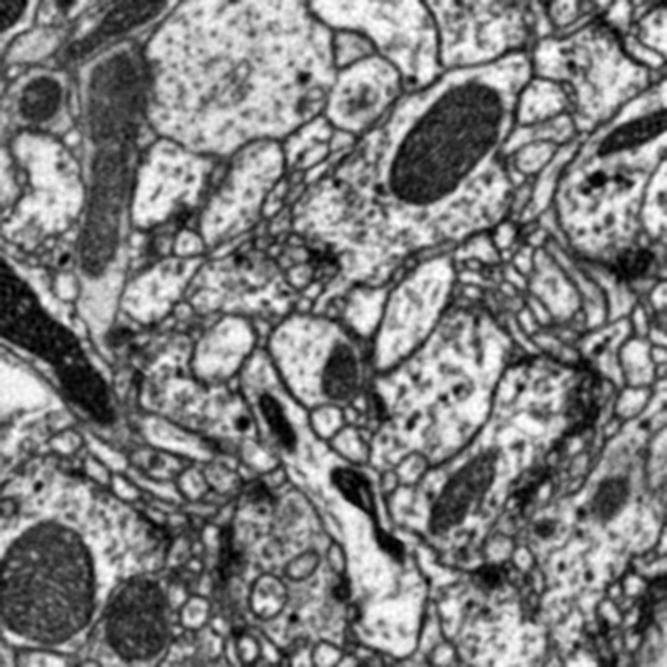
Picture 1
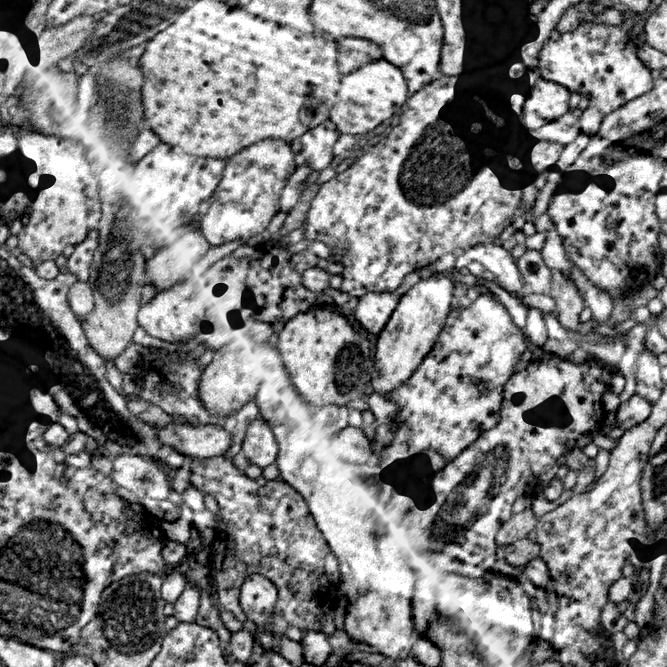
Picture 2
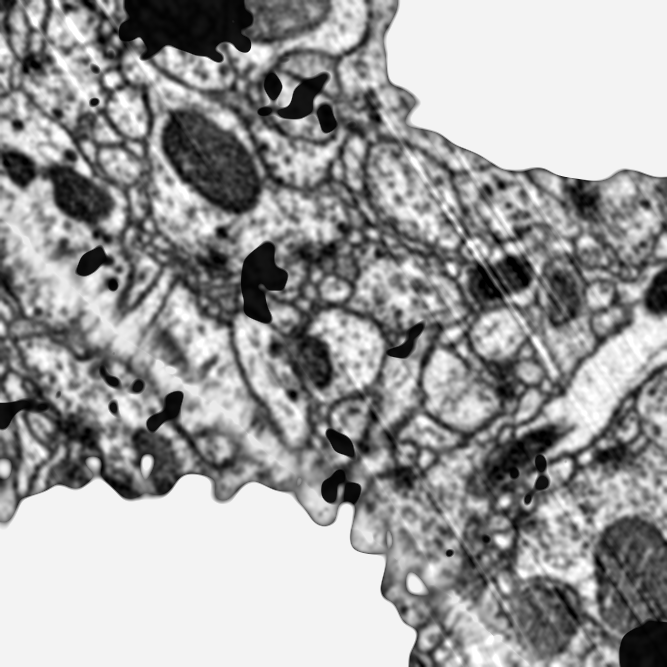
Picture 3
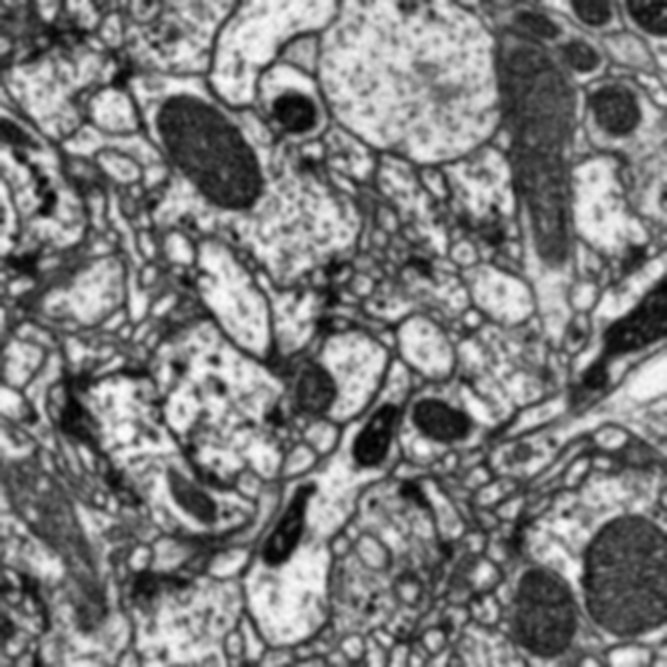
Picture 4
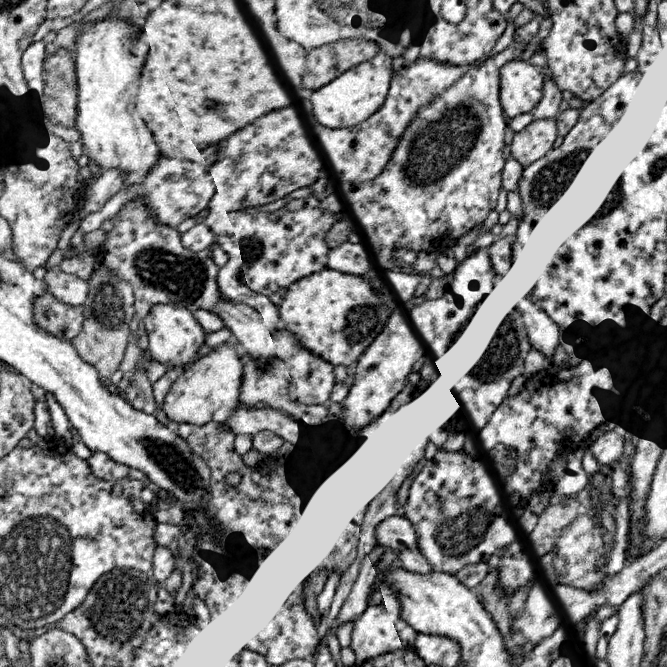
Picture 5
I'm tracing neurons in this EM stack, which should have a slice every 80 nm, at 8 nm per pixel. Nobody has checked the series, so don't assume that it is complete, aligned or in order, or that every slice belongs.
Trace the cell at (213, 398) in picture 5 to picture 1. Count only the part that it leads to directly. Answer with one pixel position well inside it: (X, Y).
(218, 354)

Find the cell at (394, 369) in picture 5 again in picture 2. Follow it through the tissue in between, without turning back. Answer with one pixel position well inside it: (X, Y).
(410, 334)

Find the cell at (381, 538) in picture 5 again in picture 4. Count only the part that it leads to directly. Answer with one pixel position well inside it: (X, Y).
(228, 564)

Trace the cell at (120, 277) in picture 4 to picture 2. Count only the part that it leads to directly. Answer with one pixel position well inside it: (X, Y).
(569, 303)

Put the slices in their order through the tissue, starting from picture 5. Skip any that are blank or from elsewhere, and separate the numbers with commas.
5, 3, 2, 1, 4

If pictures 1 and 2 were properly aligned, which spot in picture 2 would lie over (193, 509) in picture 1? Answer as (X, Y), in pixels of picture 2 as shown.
(185, 506)

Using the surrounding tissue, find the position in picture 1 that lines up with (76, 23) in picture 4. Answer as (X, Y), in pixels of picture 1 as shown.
(578, 14)

